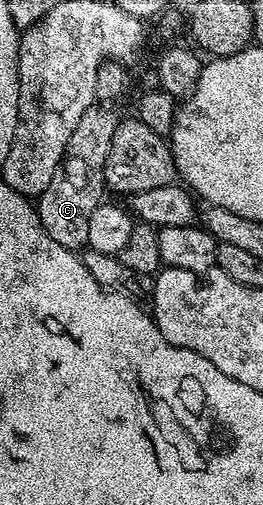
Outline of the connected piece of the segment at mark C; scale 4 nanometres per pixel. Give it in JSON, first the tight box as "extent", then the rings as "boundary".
{"extent":[36,104,122,252],"boundary":[[[93,104],[82,112],[74,136],[64,153],[64,161],[58,171],[58,177],[43,191],[36,202],[37,218],[62,248],[80,252],[87,247],[90,236],[90,216],[106,198],[104,165],[106,156],[110,156],[110,144],[114,128],[122,121],[122,114],[112,104]]]}

